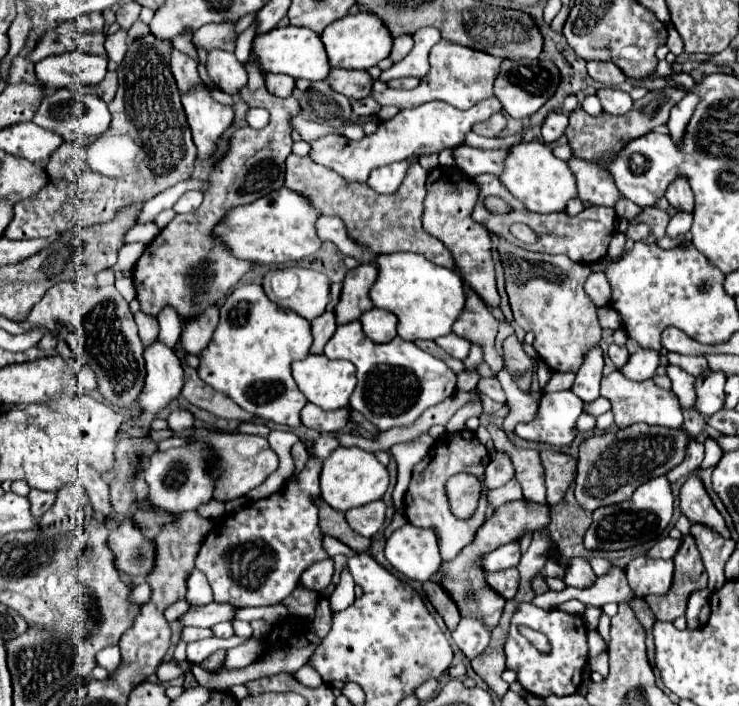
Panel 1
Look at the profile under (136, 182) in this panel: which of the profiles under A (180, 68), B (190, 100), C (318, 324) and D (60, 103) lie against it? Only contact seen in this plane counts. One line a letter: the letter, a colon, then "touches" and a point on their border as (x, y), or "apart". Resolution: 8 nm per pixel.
A: touches (172, 72)
B: touches (188, 125)
C: apart
D: touches (110, 117)

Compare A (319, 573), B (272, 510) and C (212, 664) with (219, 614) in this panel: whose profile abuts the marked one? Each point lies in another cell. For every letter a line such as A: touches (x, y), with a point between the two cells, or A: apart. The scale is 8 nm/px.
A: apart
B: touches (227, 602)
C: apart

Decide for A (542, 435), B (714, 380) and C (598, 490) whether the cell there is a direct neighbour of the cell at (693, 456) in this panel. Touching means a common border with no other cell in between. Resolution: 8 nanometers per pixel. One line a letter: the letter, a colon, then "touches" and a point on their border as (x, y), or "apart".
A: apart
B: apart
C: touches (684, 458)

